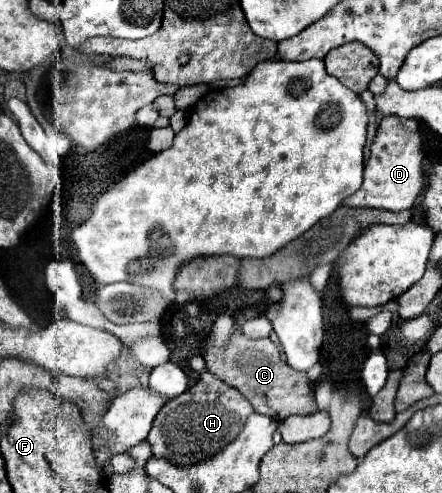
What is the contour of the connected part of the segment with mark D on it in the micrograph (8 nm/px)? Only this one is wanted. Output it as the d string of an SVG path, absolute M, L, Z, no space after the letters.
M416 119L406 121L380 121L372 155L364 169L362 187L344 199L346 207L376 207L386 211L406 211L414 205L416 197L424 187L422 179L422 139Z

